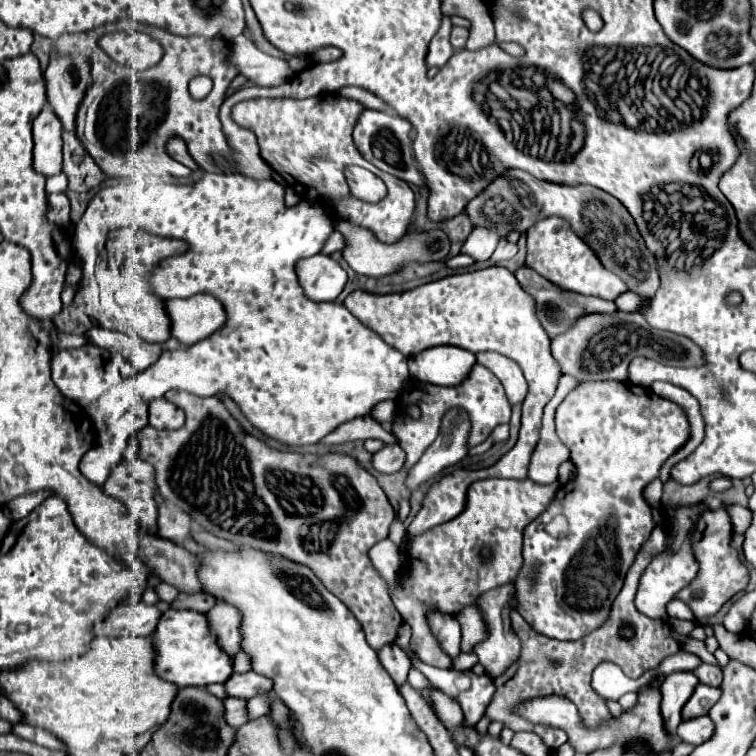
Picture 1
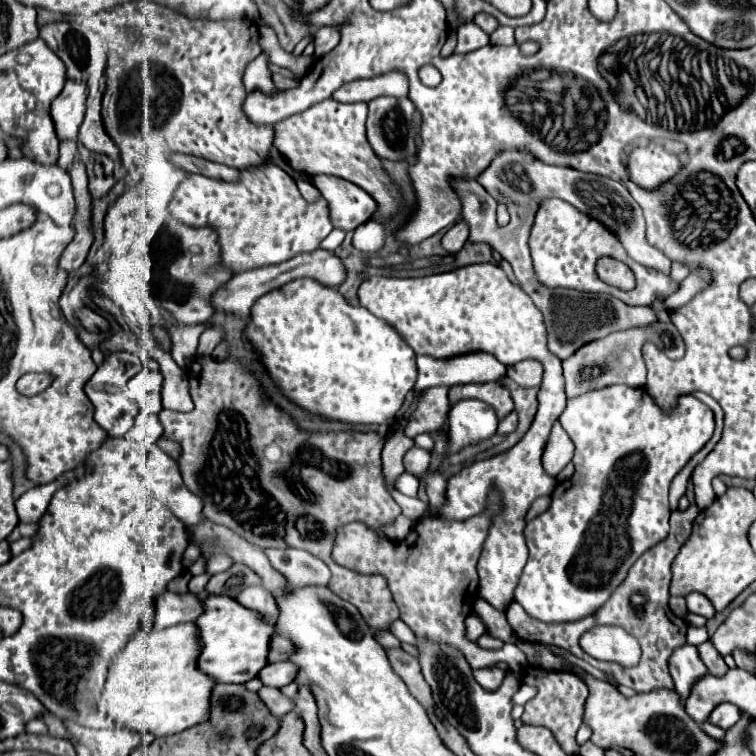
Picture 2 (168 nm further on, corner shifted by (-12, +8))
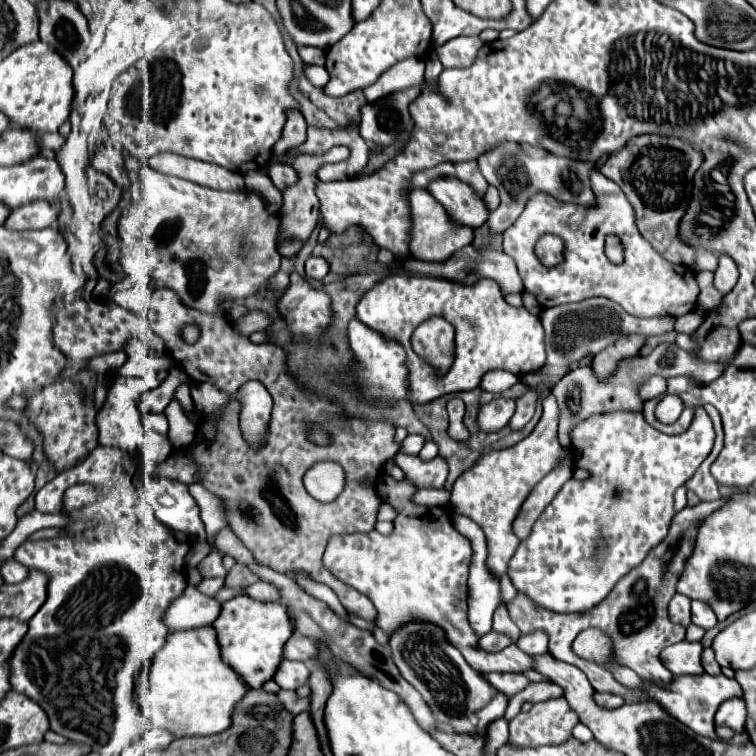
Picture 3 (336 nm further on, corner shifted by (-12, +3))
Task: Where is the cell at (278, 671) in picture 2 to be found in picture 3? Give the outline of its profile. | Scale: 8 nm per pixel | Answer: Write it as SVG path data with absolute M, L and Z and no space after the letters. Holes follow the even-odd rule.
M282 660L274 680L284 690L296 690L298 686L304 686L308 682L308 676L310 676L310 670L308 670L308 666L304 662Z

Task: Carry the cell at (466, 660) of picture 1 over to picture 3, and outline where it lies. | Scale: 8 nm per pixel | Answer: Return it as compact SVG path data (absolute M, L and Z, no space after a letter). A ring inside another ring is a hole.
M488 632L486 636L480 638L480 648L486 652L500 652L502 648L506 648L510 644L512 644L512 640L504 634L498 634L498 632Z

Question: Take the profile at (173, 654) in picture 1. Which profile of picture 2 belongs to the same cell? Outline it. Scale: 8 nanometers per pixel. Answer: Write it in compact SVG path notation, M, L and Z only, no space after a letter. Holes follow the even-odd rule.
M210 595L202 601L204 615L196 619L196 631L200 641L198 669L212 677L216 683L244 683L254 679L266 665L268 643L274 629L254 611L248 611L232 597Z

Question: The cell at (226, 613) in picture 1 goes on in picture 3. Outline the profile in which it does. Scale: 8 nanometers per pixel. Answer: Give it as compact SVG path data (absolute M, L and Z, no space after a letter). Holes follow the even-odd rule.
M258 580L256 584L248 586L246 588L246 594L250 598L256 598L256 600L264 600L264 602L278 602L280 600L280 592L274 584L270 582L264 582L264 580Z

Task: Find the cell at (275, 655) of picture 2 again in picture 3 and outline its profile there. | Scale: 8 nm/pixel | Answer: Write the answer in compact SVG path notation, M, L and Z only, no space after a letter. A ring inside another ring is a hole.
M292 636L284 648L284 658L288 660L300 660L300 662L310 662L316 658L316 642L308 640L306 636ZM306 656L306 660L302 660ZM312 656L312 658L308 658Z

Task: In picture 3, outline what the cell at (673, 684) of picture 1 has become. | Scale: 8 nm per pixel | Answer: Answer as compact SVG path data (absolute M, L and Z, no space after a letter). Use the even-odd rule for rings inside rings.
M688 640L672 644L660 654L662 664L674 676L704 674L704 668L700 664L700 656L702 656L702 644L700 642L688 642Z

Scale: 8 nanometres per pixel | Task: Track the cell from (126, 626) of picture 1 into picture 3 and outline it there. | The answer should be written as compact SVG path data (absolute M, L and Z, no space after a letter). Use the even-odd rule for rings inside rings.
M188 586L186 592L176 598L168 612L164 614L164 622L170 630L190 630L212 624L222 610L222 604L216 598L204 596L196 588Z

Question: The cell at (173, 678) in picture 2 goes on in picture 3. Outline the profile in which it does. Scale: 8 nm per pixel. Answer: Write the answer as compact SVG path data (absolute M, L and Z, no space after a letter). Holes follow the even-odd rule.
M200 626L194 630L172 632L164 648L150 662L148 690L138 682L136 700L146 702L154 726L170 730L174 736L212 736L224 732L232 724L236 704L250 686L224 662L216 630Z

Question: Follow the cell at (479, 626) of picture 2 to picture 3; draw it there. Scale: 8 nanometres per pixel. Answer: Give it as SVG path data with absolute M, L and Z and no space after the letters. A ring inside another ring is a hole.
M454 516L456 530L466 536L472 544L472 558L470 558L470 576L468 576L468 620L478 636L484 636L492 630L492 614L500 606L500 580L488 570L486 566L486 538L484 532L478 528L476 522L468 520L466 516Z

